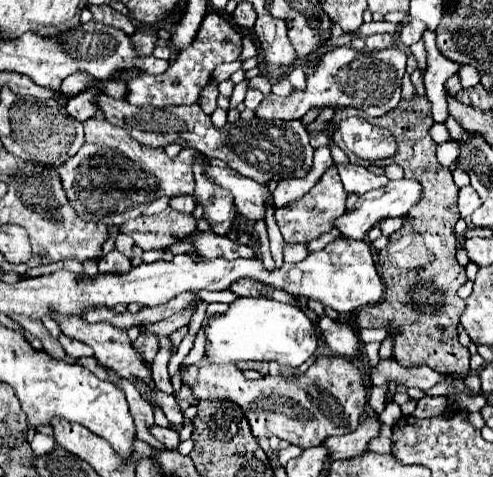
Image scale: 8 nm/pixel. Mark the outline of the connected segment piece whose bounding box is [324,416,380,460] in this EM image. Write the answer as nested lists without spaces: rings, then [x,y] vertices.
[[[370,416],[352,434],[334,436],[332,440],[326,440],[324,446],[330,450],[332,460],[344,460],[344,458],[354,458],[354,456],[366,454],[368,442],[376,436],[380,436],[380,420],[378,420],[378,416]]]

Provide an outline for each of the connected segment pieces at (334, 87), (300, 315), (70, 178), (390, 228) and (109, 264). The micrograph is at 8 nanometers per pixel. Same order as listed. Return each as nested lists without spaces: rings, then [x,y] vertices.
[[[334,48],[322,54],[322,60],[312,64],[312,72],[306,74],[308,86],[304,92],[294,90],[288,98],[270,94],[262,100],[256,116],[262,120],[302,120],[312,108],[344,108],[354,106],[372,118],[386,116],[400,102],[400,86],[406,70],[406,52],[400,48],[386,48],[378,52],[358,52],[352,48]]]
[[[236,298],[224,314],[208,316],[204,324],[206,350],[204,358],[212,364],[256,360],[278,362],[280,366],[300,366],[306,358],[314,356],[318,336],[310,318],[294,304],[282,304],[270,298]]]
[[[96,116],[84,122],[84,134],[86,146],[82,146],[76,156],[64,162],[60,176],[68,200],[86,220],[104,220],[104,224],[108,226],[120,226],[126,220],[138,218],[138,194],[146,194],[150,200],[156,200],[158,196],[194,194],[194,150],[182,148],[178,156],[168,158],[164,148],[144,146],[132,140],[132,136],[124,128],[118,128],[106,118]]]
[[[388,218],[388,220],[382,220],[382,222],[380,222],[380,230],[382,230],[384,236],[390,236],[390,234],[396,232],[402,224],[404,224],[404,218]]]
[[[112,250],[112,252],[108,252],[106,256],[104,256],[104,260],[100,260],[98,262],[98,272],[100,274],[128,274],[128,270],[132,268],[132,264],[130,264],[130,260],[124,256],[124,254],[120,254],[118,250]]]

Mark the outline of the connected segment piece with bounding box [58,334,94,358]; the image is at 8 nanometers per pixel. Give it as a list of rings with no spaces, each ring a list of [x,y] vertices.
[[[60,334],[58,340],[60,340],[62,348],[66,350],[66,354],[72,356],[72,358],[86,358],[86,356],[92,356],[94,354],[92,348],[88,348],[86,344],[80,344],[78,340],[72,340],[72,338],[64,336],[64,334]]]

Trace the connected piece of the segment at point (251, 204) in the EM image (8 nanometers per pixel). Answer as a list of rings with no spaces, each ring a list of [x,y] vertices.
[[[206,166],[206,176],[214,184],[220,184],[222,188],[228,188],[232,192],[238,214],[242,214],[246,220],[258,222],[266,218],[266,204],[270,202],[270,194],[266,186],[248,180],[238,172],[232,172],[232,168]]]

